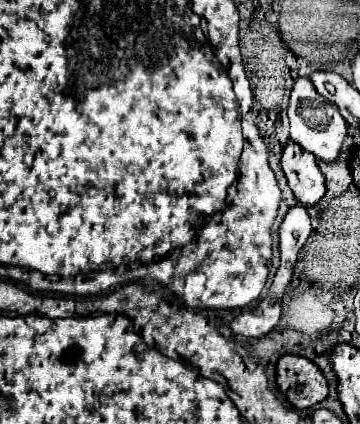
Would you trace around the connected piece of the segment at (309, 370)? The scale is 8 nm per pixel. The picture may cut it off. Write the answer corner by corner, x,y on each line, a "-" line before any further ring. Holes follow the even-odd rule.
283,356
277,364
277,384
283,394
295,394
299,408
309,408
323,402
329,394
325,374
315,362
303,356
-
299,386
299,394
297,388

